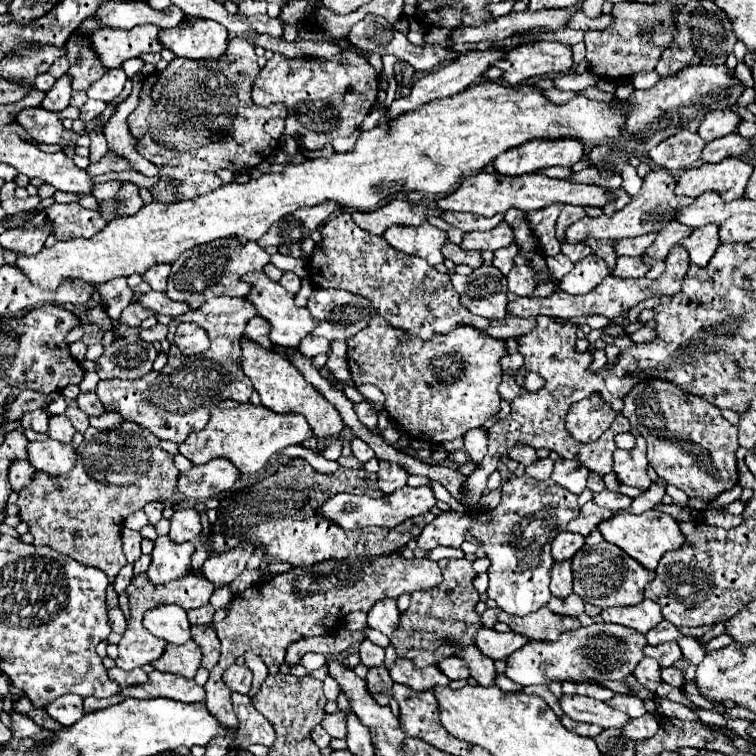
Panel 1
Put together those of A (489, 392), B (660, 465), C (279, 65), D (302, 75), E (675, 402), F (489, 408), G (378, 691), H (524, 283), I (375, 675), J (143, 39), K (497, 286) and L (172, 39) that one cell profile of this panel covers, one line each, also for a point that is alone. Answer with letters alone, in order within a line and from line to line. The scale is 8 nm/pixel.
A F
B E
C D
G I
H
J
K
L

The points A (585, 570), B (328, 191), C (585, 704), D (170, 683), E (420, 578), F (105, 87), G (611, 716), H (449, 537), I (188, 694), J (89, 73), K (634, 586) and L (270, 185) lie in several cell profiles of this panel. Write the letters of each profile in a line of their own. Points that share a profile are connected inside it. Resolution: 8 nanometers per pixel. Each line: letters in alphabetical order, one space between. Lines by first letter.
A K
B L
C G
D I
E
F
H
J

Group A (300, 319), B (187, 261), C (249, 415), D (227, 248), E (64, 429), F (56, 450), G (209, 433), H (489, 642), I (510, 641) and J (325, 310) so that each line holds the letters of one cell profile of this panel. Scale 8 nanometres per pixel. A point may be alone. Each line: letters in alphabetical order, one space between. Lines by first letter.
A
B D
C G
E
F
H I
J

